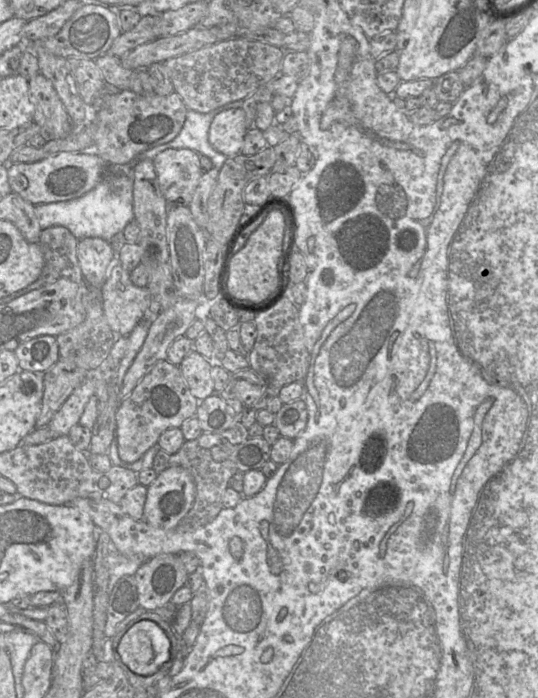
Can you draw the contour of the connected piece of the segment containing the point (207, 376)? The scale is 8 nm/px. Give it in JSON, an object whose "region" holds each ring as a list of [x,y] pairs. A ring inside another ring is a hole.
{"region":[[[192,350],[179,365],[191,394],[198,400],[203,400],[215,392],[211,376],[213,363],[212,360]]]}

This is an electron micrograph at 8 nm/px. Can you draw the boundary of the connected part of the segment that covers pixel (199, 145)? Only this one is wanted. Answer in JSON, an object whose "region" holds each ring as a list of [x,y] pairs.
{"region":[[[237,100],[218,107],[208,113],[199,113],[194,110],[188,110],[185,122],[179,134],[170,142],[158,145],[142,152],[135,160],[150,159],[158,155],[160,152],[173,149],[191,149],[199,155],[203,154],[211,159],[213,167],[220,170],[227,157],[215,150],[208,140],[208,132],[213,118],[220,112],[230,108],[242,108],[243,100]]]}

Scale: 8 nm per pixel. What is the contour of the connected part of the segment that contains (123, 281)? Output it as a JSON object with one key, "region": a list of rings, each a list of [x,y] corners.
{"region":[[[118,261],[111,265],[100,291],[105,318],[117,336],[128,336],[148,315],[149,290],[135,286],[130,279],[130,272]]]}

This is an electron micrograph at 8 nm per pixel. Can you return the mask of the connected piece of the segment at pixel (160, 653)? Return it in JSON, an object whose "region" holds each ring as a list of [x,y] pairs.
{"region":[[[142,620],[134,624],[121,638],[115,662],[125,671],[130,669],[139,675],[152,675],[169,658],[170,640],[155,622]]]}

